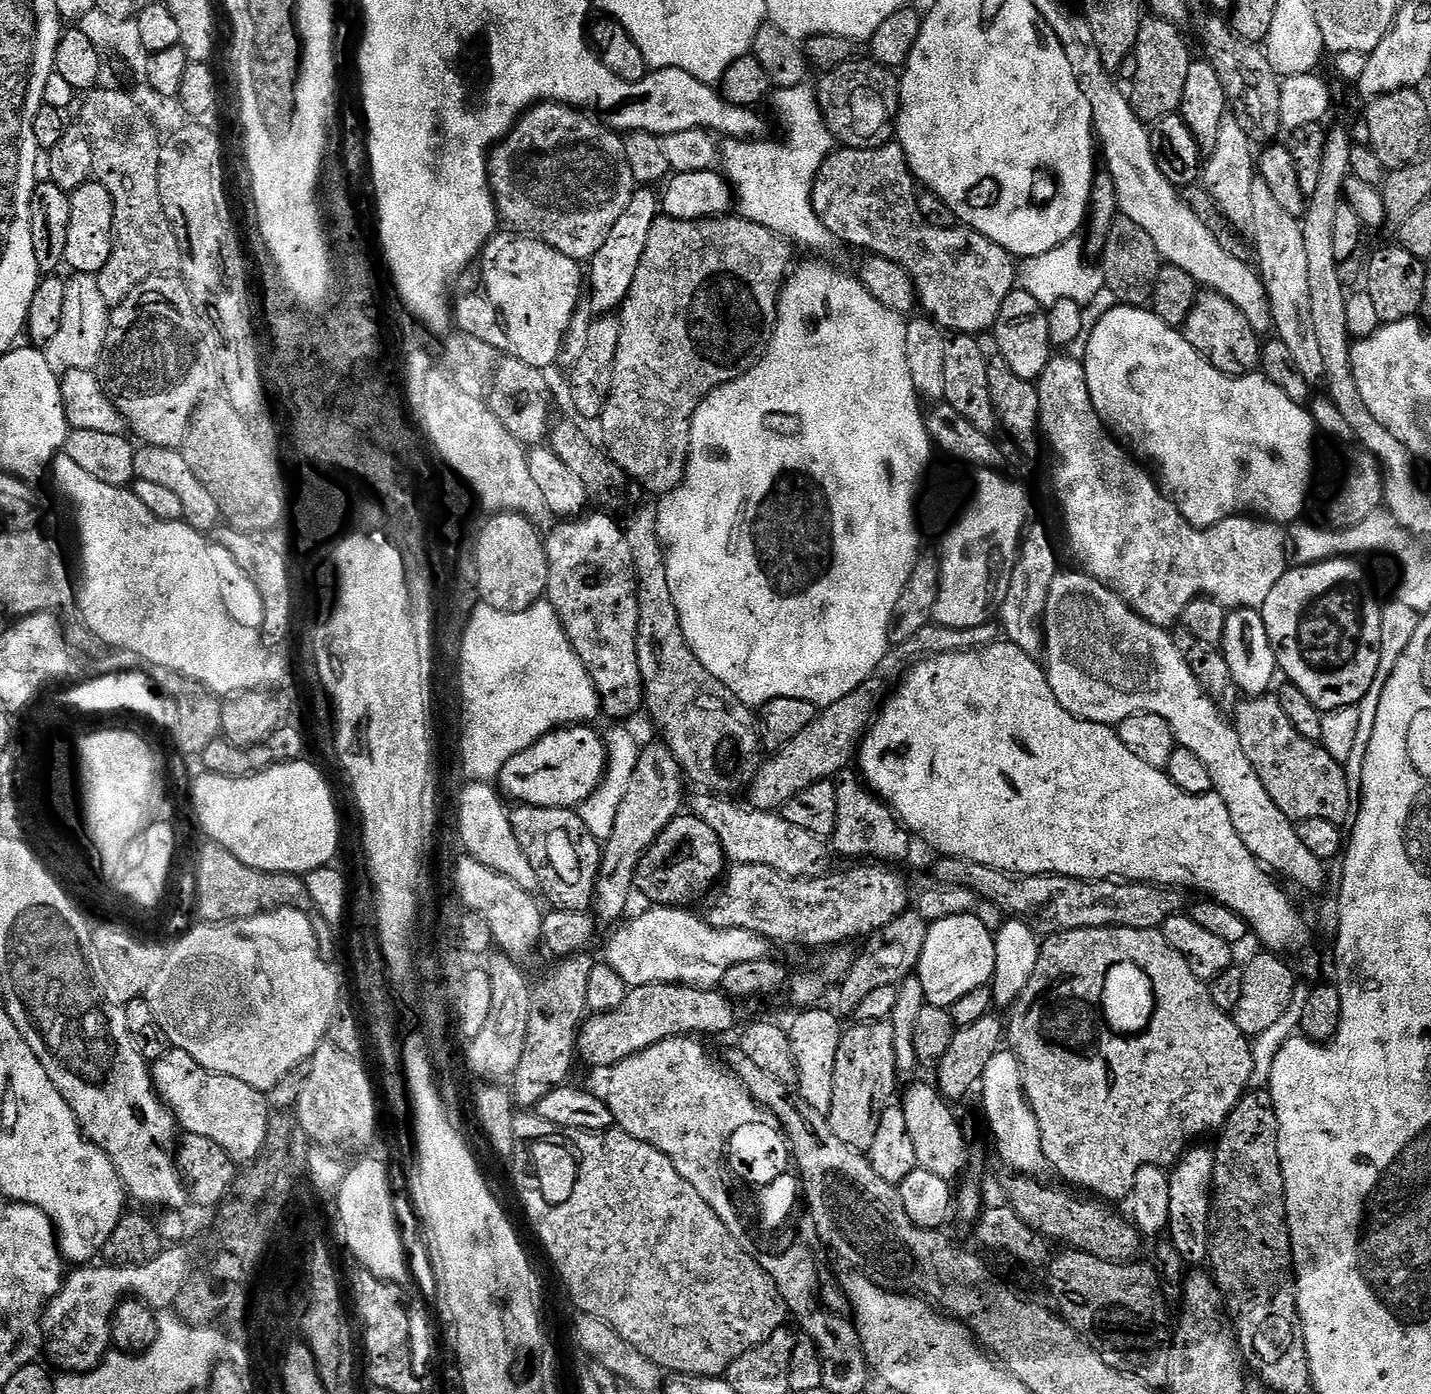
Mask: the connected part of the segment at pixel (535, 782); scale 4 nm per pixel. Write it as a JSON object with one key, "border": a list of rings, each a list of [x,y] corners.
{"border":[[[595,727],[562,728],[522,750],[522,754],[514,754],[514,758],[502,766],[498,777],[503,795],[513,796],[516,802],[529,808],[579,809],[584,800],[594,794],[606,771],[606,744],[592,728]]]}

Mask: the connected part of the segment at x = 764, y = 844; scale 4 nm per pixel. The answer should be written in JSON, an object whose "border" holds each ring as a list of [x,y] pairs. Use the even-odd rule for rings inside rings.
{"border":[[[700,794],[693,802],[691,811],[697,819],[710,826],[710,830],[714,830],[725,857],[733,865],[757,864],[793,878],[820,878],[827,873],[824,871],[828,868],[830,848],[821,837],[806,830],[798,830],[798,826],[790,826],[783,815],[757,812],[751,807],[743,808],[740,804],[731,804],[732,802],[728,798]]]}

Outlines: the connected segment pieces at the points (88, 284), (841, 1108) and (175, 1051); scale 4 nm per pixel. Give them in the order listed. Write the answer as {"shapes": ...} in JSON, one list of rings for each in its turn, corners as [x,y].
{"shapes":[[[[77,272],[69,277],[66,280],[62,327],[43,349],[46,362],[50,362],[50,370],[54,370],[54,374],[61,378],[69,372],[92,372],[99,364],[101,367],[110,344],[110,305],[106,298],[102,298],[102,290],[98,290],[96,276],[91,272]]],[[[853,1023],[853,1028],[843,1033],[840,1037],[840,1045],[838,1046],[838,1058],[834,1062],[834,1102],[832,1109],[828,1112],[828,1125],[834,1130],[834,1134],[838,1134],[838,1138],[842,1138],[842,1142],[846,1142],[846,1146],[858,1149],[859,1152],[867,1153],[870,1146],[874,1146],[874,1134],[878,1134],[878,1122],[882,1122],[882,1114],[893,1103],[892,1095],[896,1092],[896,1079],[898,1073],[896,1070],[896,1055],[894,1054],[894,1030],[891,1023],[882,1024],[862,1024]]],[[[172,1048],[167,1056],[151,1065],[152,1082],[156,1085],[156,1095],[168,1106],[176,1117],[177,1125],[189,1136],[210,1138],[222,1146],[237,1162],[252,1162],[263,1153],[269,1139],[269,1101],[265,1093],[257,1088],[238,1082],[238,1078],[219,1076],[206,1070],[190,1054],[180,1048]]]]}

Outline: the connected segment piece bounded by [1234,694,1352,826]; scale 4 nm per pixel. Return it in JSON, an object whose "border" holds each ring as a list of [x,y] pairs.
{"border":[[[1265,694],[1241,699],[1234,709],[1234,715],[1236,715],[1234,727],[1242,742],[1242,750],[1246,750],[1250,766],[1254,766],[1258,778],[1262,778],[1262,786],[1266,786],[1266,794],[1274,798],[1274,806],[1278,806],[1282,814],[1286,814],[1293,822],[1322,818],[1326,822],[1340,826],[1348,820],[1348,812],[1352,808],[1344,765],[1330,758],[1330,754],[1326,754],[1326,750],[1321,748],[1319,743],[1302,738],[1302,734],[1294,730],[1290,718],[1286,718],[1286,710],[1282,710],[1280,701],[1275,695]]]}

